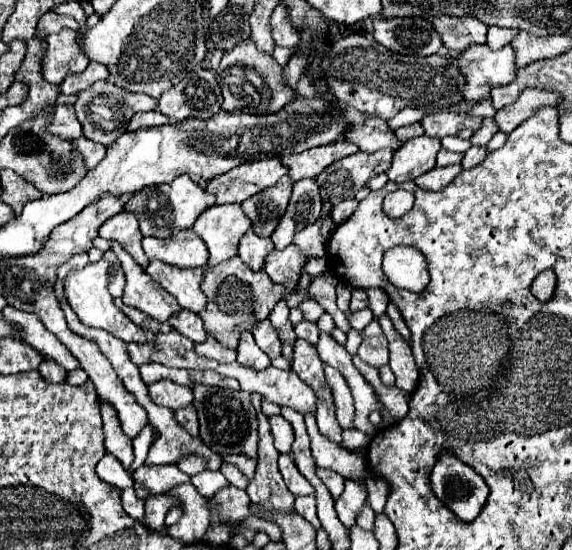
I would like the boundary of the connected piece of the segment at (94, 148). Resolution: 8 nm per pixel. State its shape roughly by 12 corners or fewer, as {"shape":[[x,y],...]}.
{"shape":[[87,138],[75,140],[87,172],[105,156],[105,146]]}

